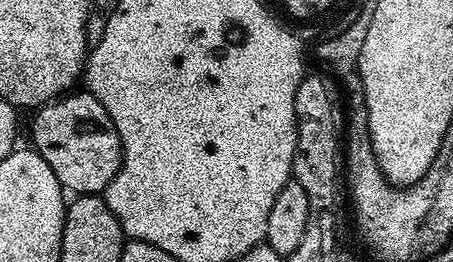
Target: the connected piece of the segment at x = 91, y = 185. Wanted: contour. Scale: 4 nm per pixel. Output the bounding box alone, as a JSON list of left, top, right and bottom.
[32,89,121,196]

